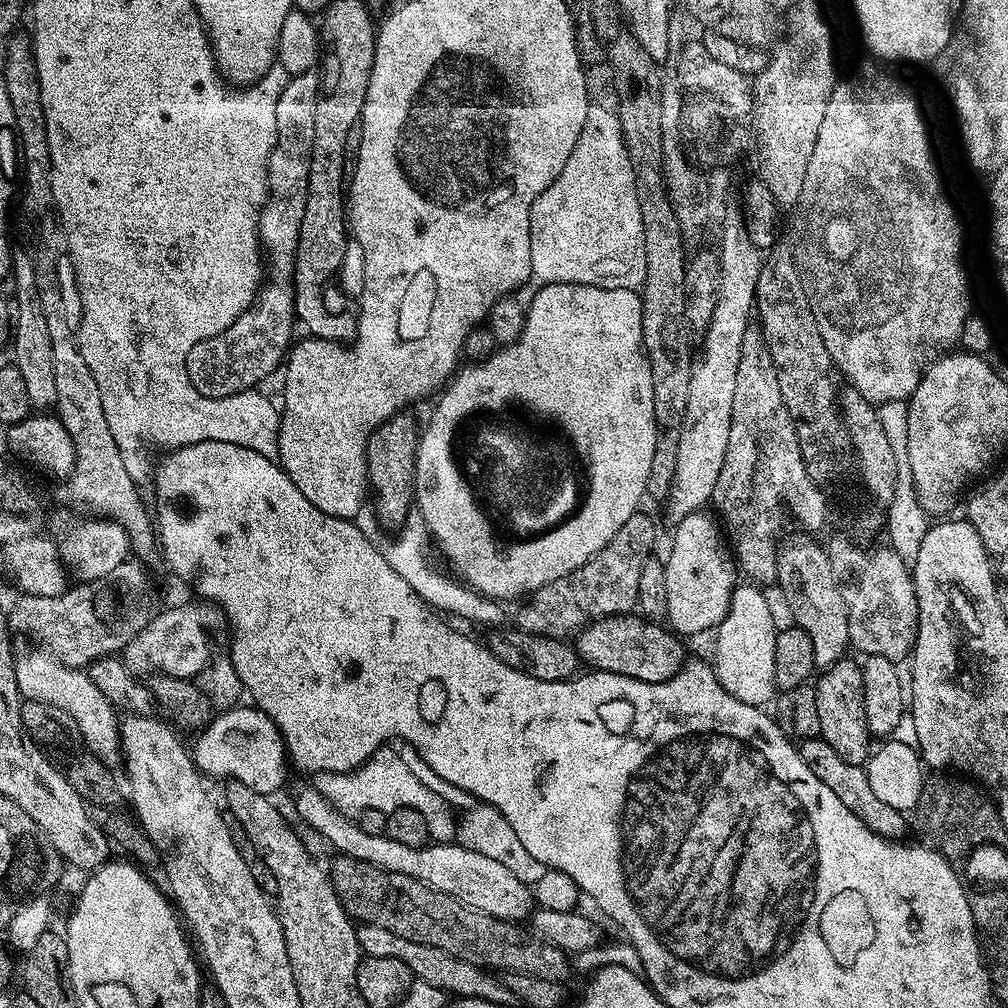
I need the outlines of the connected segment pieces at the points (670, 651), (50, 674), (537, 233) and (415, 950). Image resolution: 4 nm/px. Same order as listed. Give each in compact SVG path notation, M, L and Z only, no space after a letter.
M629 614L609 620L596 620L578 633L574 647L589 669L634 678L638 682L661 684L678 675L686 663L680 642L681 637L667 627Z
M32 646L29 652L15 657L16 685L24 700L46 702L50 706L58 706L78 722L78 730L82 737L82 744L91 755L99 756L105 762L121 755L120 726L117 711L102 692L98 690L87 671L71 668L51 656L49 652Z
M589 107L586 126L578 134L578 146L562 174L544 191L530 210L531 279L540 286L551 284L588 284L591 288L639 289L646 278L644 223L638 211L638 194L634 194L634 170L626 154L619 115L610 110Z
M360 924L356 929L356 937L358 938L360 951L364 956L398 958L398 962L406 962L406 966L410 966L415 979L426 982L430 986L438 986L438 990L449 993L453 997L473 996L490 1002L498 1002L502 1006L515 1005L517 1003L517 998L510 991L507 983L504 983L489 971L479 968L476 964L462 962L458 958L446 954L446 950L435 948L434 946L426 946L418 942L410 942L410 938L398 938L398 934L373 924Z

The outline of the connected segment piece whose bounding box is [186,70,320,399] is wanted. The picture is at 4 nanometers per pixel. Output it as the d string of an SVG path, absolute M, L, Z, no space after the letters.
M311 70L304 73L293 75L289 79L288 84L282 90L282 94L278 94L278 104L274 106L274 130L276 131L276 141L270 150L270 158L268 159L268 196L264 200L264 205L260 211L258 218L258 234L260 235L260 246L262 249L263 259L266 261L266 283L261 287L258 298L252 301L251 308L245 308L239 318L237 318L229 328L222 330L218 334L214 334L210 338L206 338L202 342L198 342L188 351L186 358L186 370L188 371L190 382L201 392L201 394L210 398L220 399L223 396L236 395L240 391L255 389L272 371L279 369L285 361L286 351L289 344L293 341L292 324L294 328L294 317L296 315L296 298L292 286L292 270L296 267L296 251L298 250L298 238L300 237L300 227L302 226L302 214L306 210L306 194L308 193L308 163L312 157L312 127L314 126L314 106L316 105L316 94L320 90L320 74L319 71Z

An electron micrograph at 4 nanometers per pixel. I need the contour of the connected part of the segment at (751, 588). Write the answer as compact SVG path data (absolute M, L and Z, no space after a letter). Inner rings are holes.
M751 582L735 587L729 602L729 610L715 629L716 660L714 667L718 682L738 702L764 706L777 695L774 678L774 646L776 627L770 608L765 604L764 592Z

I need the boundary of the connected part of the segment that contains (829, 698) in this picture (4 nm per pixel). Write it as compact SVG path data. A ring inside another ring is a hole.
M845 658L832 667L823 669L819 676L814 684L821 727L819 739L826 741L834 754L838 754L838 758L842 758L847 764L863 765L870 755L870 733L864 717L864 669L851 658Z

